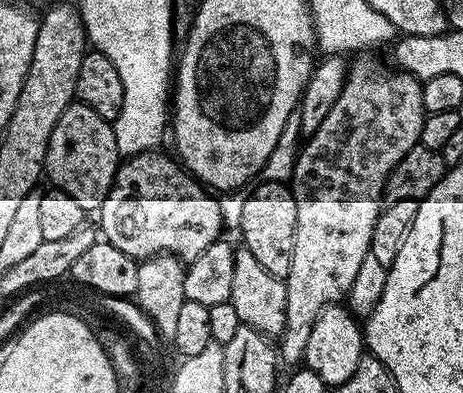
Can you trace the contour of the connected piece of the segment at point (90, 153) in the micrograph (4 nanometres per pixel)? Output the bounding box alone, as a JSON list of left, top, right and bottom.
[44,104,121,212]

